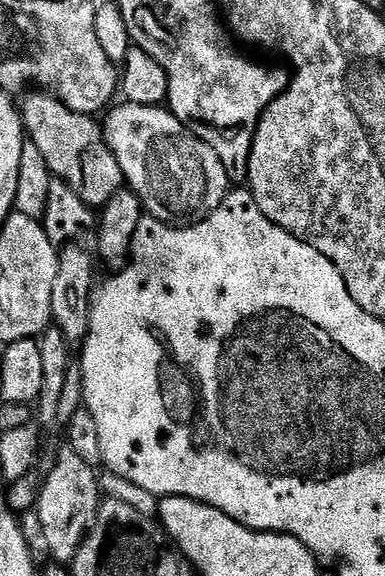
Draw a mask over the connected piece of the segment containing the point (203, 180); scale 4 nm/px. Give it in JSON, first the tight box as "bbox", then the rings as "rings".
{"bbox":[103,102,231,226],"rings":[[[121,102],[121,105],[110,107],[103,120],[105,141],[123,170],[125,184],[141,200],[141,207],[152,219],[161,220],[170,226],[192,226],[200,220],[206,220],[223,202],[226,192],[230,191],[231,181],[219,154],[207,146],[179,118],[175,118],[168,107],[139,106]]]}

